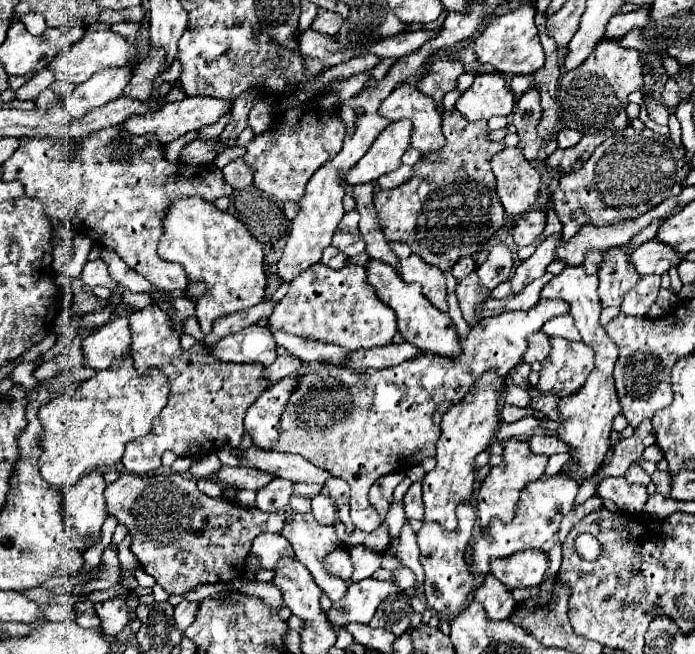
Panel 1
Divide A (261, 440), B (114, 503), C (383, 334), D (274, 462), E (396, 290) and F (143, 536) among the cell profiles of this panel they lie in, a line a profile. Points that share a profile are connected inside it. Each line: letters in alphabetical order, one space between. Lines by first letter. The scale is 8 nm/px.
A
B F
C
D
E

